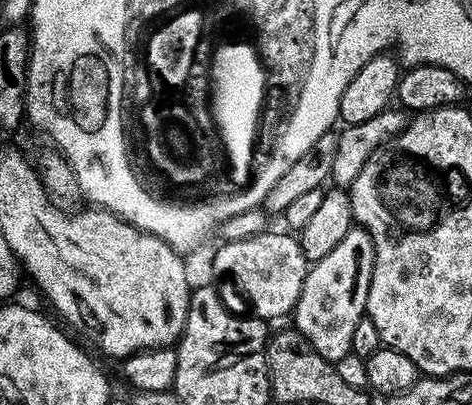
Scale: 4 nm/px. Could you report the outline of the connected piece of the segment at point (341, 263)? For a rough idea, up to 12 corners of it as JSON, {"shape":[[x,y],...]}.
{"shape":[[354,225],[305,275],[292,326],[328,363],[354,350],[375,269]]}

